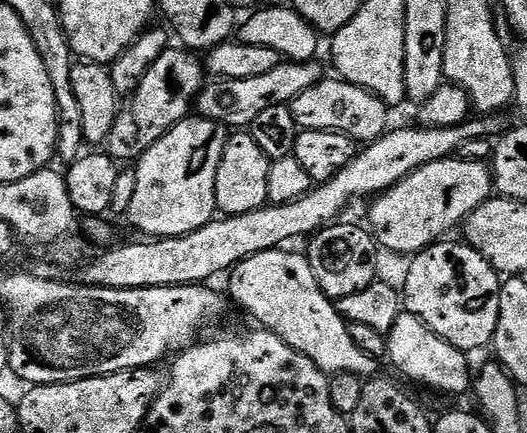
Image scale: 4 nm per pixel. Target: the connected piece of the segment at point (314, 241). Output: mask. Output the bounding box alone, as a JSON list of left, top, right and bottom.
[307,224,379,299]

